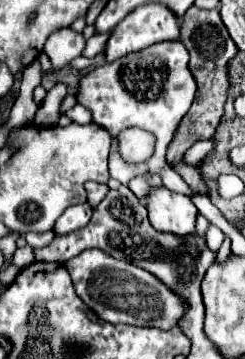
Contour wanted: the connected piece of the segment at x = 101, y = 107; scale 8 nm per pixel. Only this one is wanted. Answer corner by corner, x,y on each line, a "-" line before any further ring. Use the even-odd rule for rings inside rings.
157,42
155,46
143,48
139,52
127,54
125,58
119,58
111,64
103,64
91,72
87,72
79,82
79,94
77,102
87,106
93,112
93,122
103,126
111,138
113,138
113,152
109,156
109,174
111,178
119,180
121,184
127,184
131,178
145,174
145,172
159,172
163,178
163,184
179,194
185,194
193,198
197,192
183,182
183,178
173,172
165,162
165,150
171,142
175,128
179,120
187,114
187,110
193,104
197,84
189,72
189,54
183,42
-
125,128
143,128
155,136
155,150
149,160
139,164
129,164
123,160
123,156
117,152
117,136

